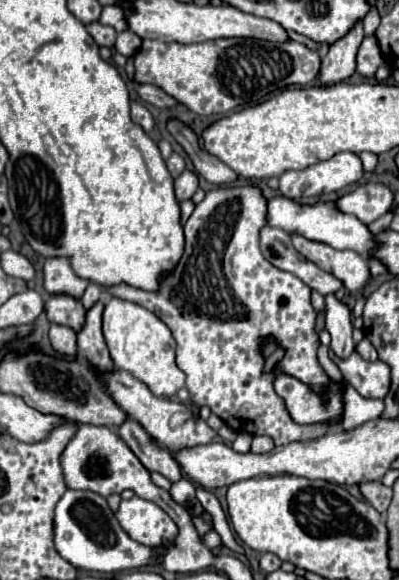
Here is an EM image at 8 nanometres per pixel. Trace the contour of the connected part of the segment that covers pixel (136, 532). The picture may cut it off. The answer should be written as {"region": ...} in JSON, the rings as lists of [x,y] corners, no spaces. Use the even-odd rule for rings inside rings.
{"region":[[[136,495],[120,503],[116,519],[134,541],[148,547],[170,545],[178,535],[176,523],[164,513],[164,509]]]}

